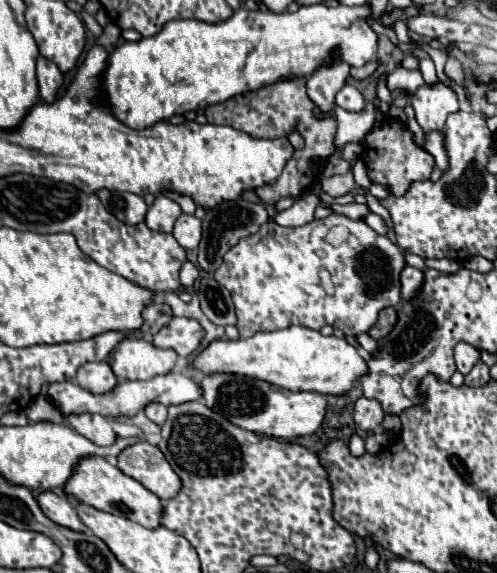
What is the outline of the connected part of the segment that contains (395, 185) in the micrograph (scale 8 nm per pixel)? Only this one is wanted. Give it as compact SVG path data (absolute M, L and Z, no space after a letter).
M386 117L382 125L376 125L362 141L360 159L368 169L368 177L372 183L380 183L390 189L392 195L402 197L414 181L428 181L434 171L434 157L414 143L414 133L406 123L394 117Z

